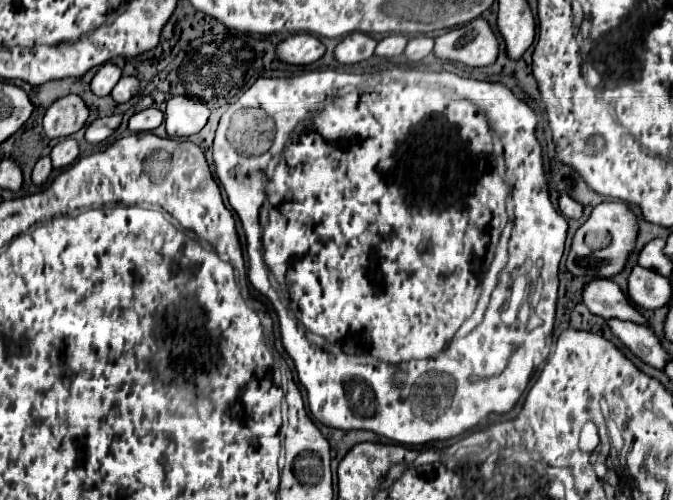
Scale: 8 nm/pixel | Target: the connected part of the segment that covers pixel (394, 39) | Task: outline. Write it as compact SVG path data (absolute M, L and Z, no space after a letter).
M388 35L382 39L376 47L376 55L380 57L396 57L400 55L408 45L408 35Z

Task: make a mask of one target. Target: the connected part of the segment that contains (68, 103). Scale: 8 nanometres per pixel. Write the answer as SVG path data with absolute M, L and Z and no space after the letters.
M66 95L56 99L44 115L44 133L50 139L64 139L84 127L88 119L88 107L78 95Z

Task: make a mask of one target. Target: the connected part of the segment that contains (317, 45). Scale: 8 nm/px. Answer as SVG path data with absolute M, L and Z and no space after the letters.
M308 33L292 35L278 45L278 57L286 63L292 63L292 65L314 63L324 53L326 53L326 47L322 45L322 41L314 35L308 35Z

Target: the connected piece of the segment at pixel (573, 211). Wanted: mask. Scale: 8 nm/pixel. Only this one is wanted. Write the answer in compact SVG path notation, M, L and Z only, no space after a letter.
M562 195L558 205L560 205L560 211L570 219L580 219L584 213L584 207L578 201L574 201L570 195Z

